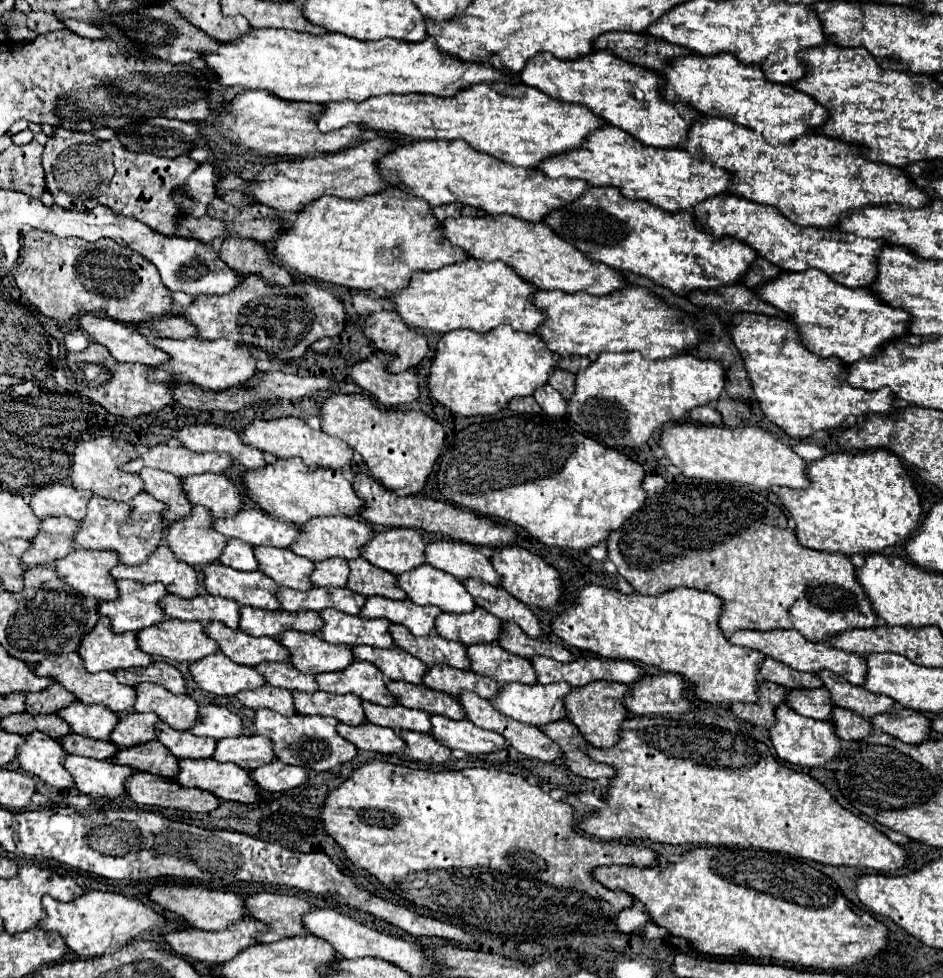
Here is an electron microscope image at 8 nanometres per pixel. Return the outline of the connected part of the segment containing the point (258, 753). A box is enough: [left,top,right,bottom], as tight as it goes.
[212,736,278,770]

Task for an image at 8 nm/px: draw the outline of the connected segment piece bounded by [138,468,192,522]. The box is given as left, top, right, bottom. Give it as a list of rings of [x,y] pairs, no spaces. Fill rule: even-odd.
[[[142,468],[138,474],[146,482],[146,492],[170,506],[170,512],[166,512],[166,520],[176,522],[190,516],[192,502],[184,492],[182,478],[172,476],[170,472],[160,472],[156,468]]]

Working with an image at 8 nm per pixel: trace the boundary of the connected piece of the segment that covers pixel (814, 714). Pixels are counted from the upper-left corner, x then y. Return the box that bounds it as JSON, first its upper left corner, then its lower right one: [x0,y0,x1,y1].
[786,688,834,720]

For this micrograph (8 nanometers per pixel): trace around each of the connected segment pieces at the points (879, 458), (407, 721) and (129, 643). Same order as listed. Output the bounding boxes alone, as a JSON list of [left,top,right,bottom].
[[780,450,922,554],[364,702,432,732],[78,616,154,672]]

